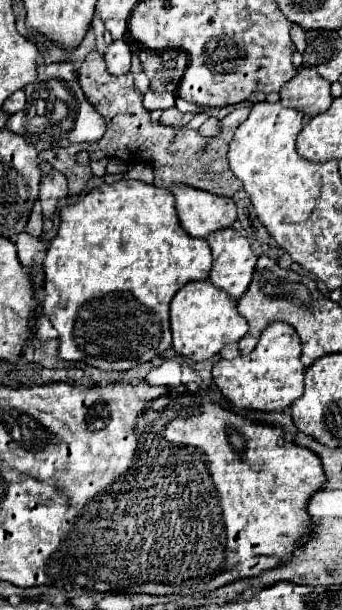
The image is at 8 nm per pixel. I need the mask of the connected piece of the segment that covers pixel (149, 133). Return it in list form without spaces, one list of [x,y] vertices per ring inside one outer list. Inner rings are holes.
[[[99,52],[87,54],[85,62],[81,64],[81,68],[77,72],[77,80],[79,80],[79,86],[81,86],[85,98],[105,118],[107,130],[105,130],[103,138],[95,144],[73,144],[67,148],[53,148],[53,150],[45,150],[39,154],[43,160],[47,160],[55,170],[59,170],[67,178],[69,196],[79,196],[83,192],[85,184],[89,182],[89,178],[93,176],[89,164],[77,164],[77,160],[75,160],[77,154],[85,150],[89,154],[89,160],[119,158],[125,162],[157,164],[155,184],[159,188],[171,188],[171,186],[185,184],[185,186],[205,190],[205,192],[211,192],[217,196],[233,198],[233,194],[237,192],[237,178],[233,178],[233,172],[229,170],[227,150],[229,150],[229,142],[231,142],[237,126],[241,122],[245,122],[245,118],[249,116],[249,108],[237,108],[223,118],[223,126],[221,126],[221,134],[219,134],[219,158],[217,158],[213,138],[203,138],[197,130],[171,128],[171,126],[153,122],[149,110],[143,108],[143,96],[135,88],[133,76],[131,74],[121,74],[121,76],[109,74],[105,60]]]

